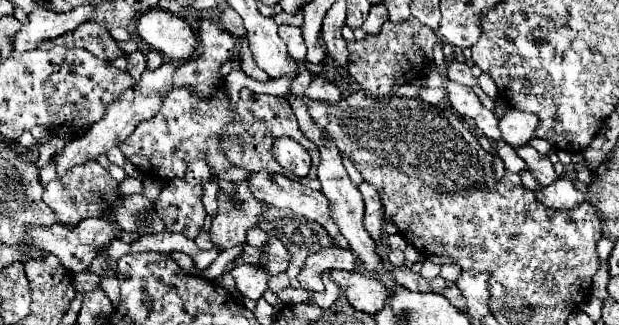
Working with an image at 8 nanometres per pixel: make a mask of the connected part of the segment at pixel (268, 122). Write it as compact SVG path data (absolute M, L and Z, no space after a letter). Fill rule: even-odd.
M247 88L240 92L240 100L237 103L237 117L231 125L225 127L223 131L223 151L229 157L231 163L237 163L239 167L247 171L257 171L257 169L267 169L267 171L283 171L277 161L271 155L271 145L279 137L291 137L297 143L306 143L305 149L311 155L312 165L307 176L300 177L298 181L311 188L321 191L321 184L317 178L317 163L319 155L317 148L299 131L297 119L289 107L289 103L283 97L273 97L273 95L257 95ZM316 167L316 169L315 169ZM316 176L316 177L315 177Z

